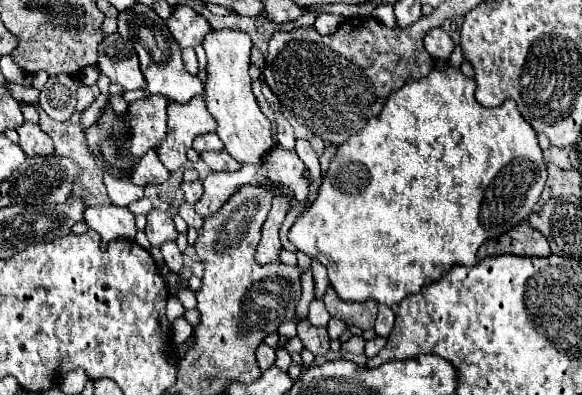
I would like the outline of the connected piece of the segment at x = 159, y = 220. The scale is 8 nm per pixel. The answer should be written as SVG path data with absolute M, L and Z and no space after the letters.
M153 209L147 215L145 235L147 235L147 239L149 239L149 243L153 247L161 247L165 241L175 241L179 233L175 231L175 225L173 225L173 217L171 215Z

